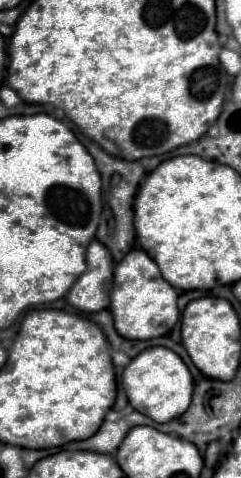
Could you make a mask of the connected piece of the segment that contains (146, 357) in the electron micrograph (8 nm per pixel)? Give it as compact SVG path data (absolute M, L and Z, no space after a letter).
M151 347L141 351L123 371L123 389L127 393L129 405L151 417L155 423L167 423L181 417L191 405L193 395L193 377L183 363L183 359L167 347Z

